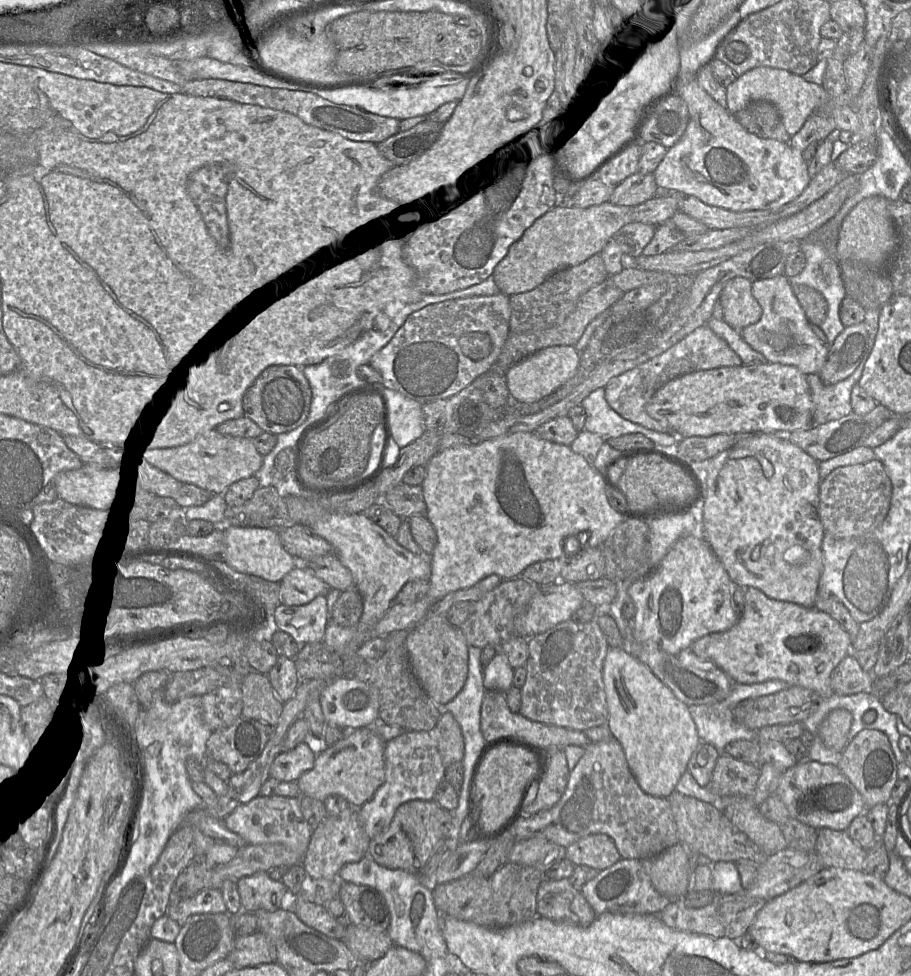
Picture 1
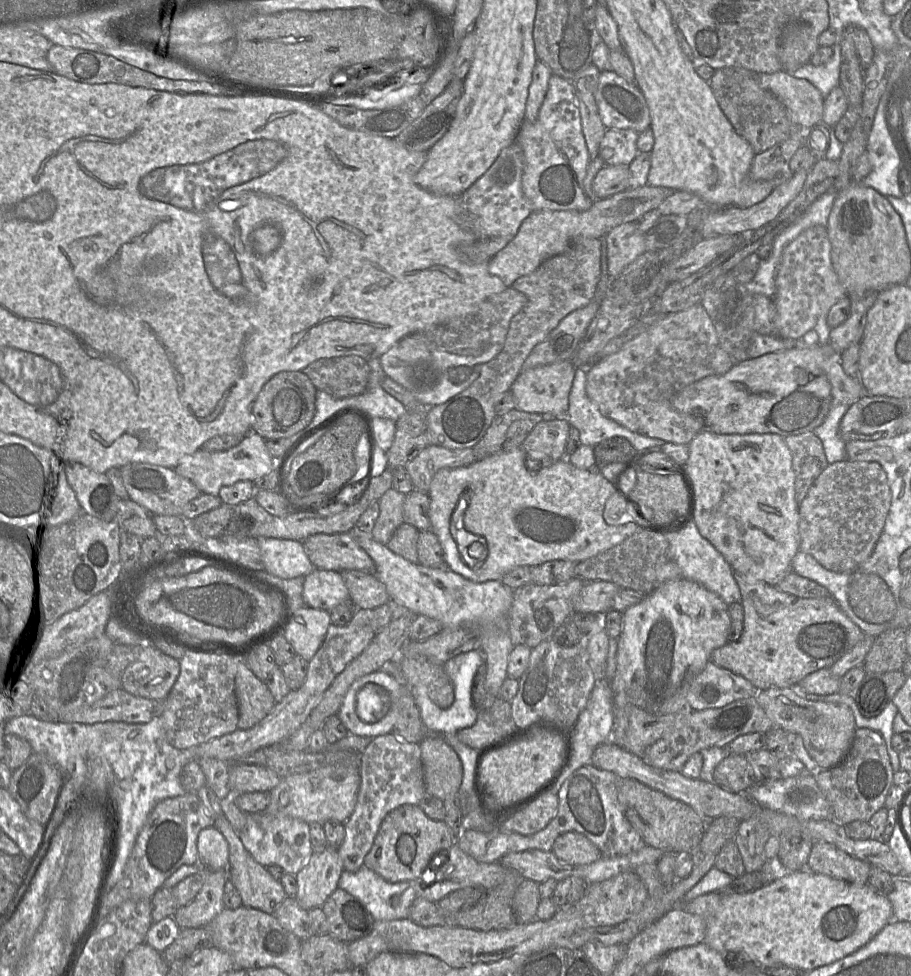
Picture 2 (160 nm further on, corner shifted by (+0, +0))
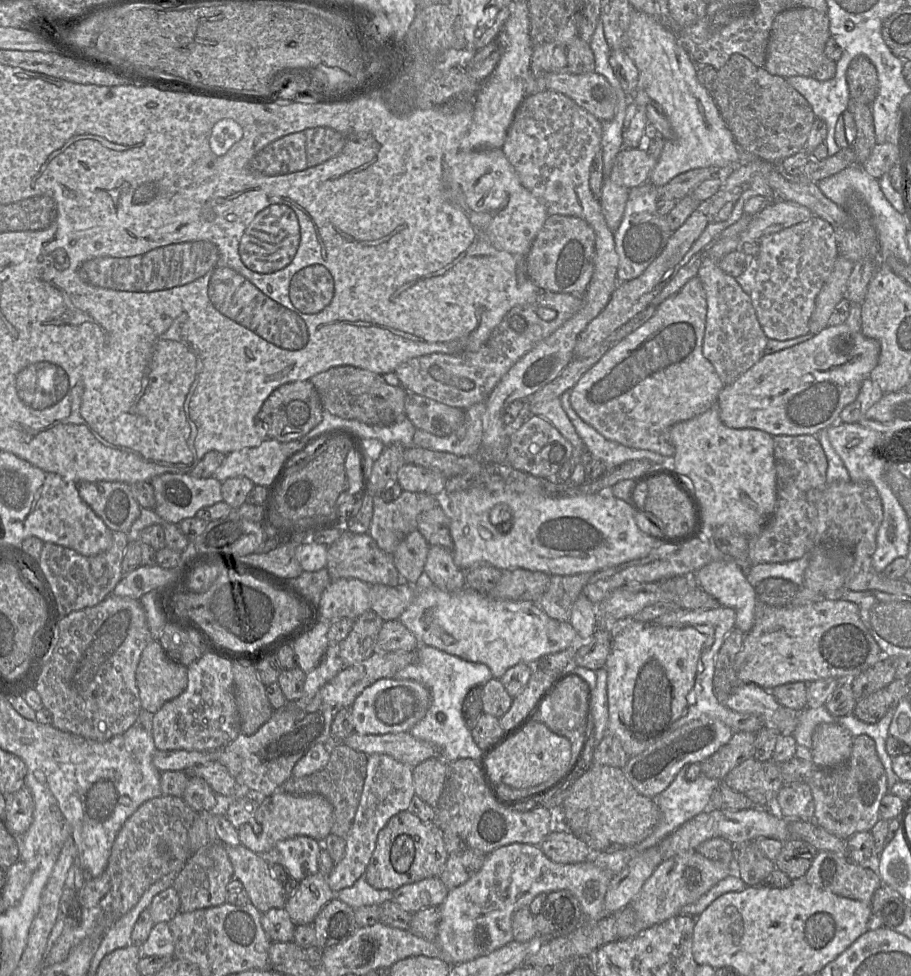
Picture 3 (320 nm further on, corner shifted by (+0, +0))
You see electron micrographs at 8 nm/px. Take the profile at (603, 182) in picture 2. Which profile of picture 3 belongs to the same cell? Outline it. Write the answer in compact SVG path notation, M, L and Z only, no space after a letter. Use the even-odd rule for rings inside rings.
M623 148L618 153L609 177L631 190L649 181L657 162L658 159L649 155L644 148Z

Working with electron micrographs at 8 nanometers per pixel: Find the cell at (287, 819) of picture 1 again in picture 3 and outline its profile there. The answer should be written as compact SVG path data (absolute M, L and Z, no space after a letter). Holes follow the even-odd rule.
M296 836L279 841L267 852L265 859L285 867L289 875L298 882L319 872L318 857L322 848L319 842L308 836Z

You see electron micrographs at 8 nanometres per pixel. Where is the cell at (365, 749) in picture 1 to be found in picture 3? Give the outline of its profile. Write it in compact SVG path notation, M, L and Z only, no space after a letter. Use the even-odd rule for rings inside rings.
M277 791L270 796L258 797L259 806L253 817L238 829L241 845L259 855L265 855L277 842L296 836L308 836L319 842L330 834L333 807L321 795L290 795Z

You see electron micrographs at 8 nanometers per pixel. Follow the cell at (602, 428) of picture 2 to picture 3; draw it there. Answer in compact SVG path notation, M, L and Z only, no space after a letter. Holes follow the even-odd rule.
M572 389L565 391L561 405L577 434L582 439L589 455L601 460L607 469L613 469L627 461L645 459L661 466L657 470L673 470L674 458L666 457L649 450L634 449L606 439L596 429L584 422L574 411L570 403Z

